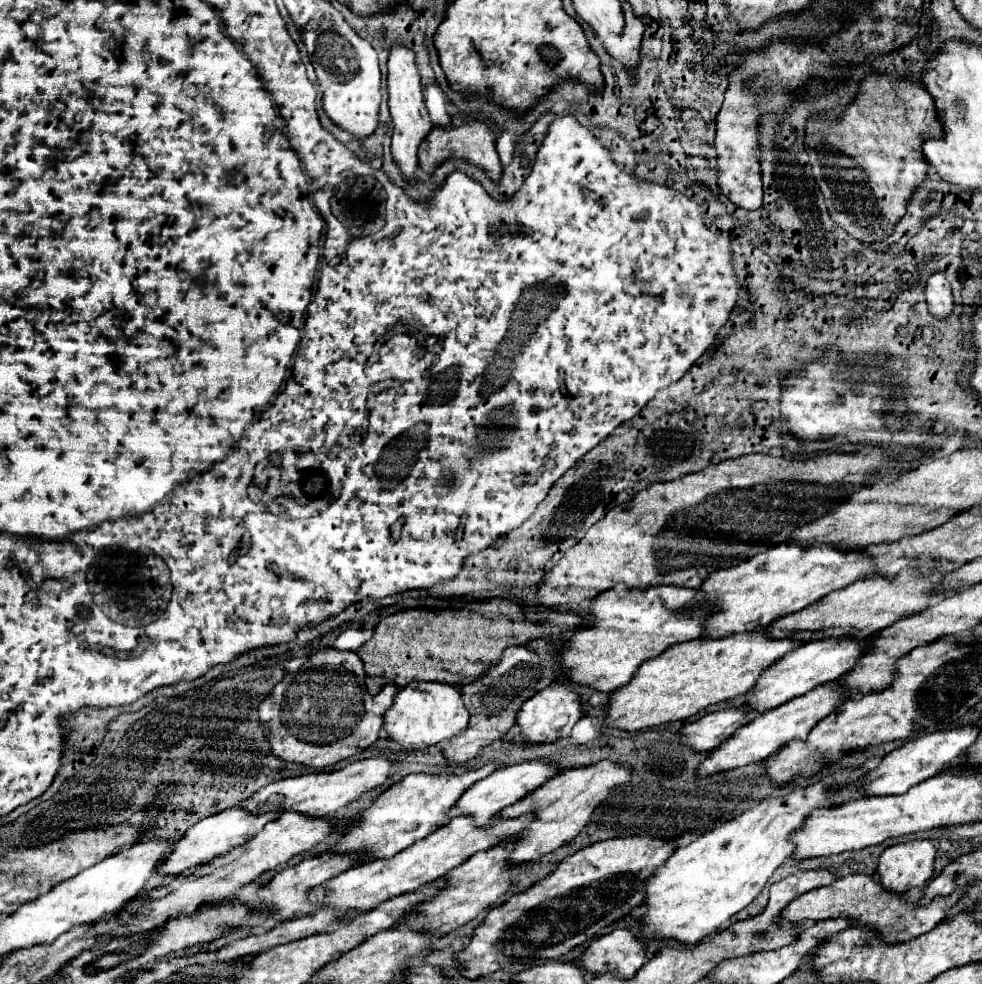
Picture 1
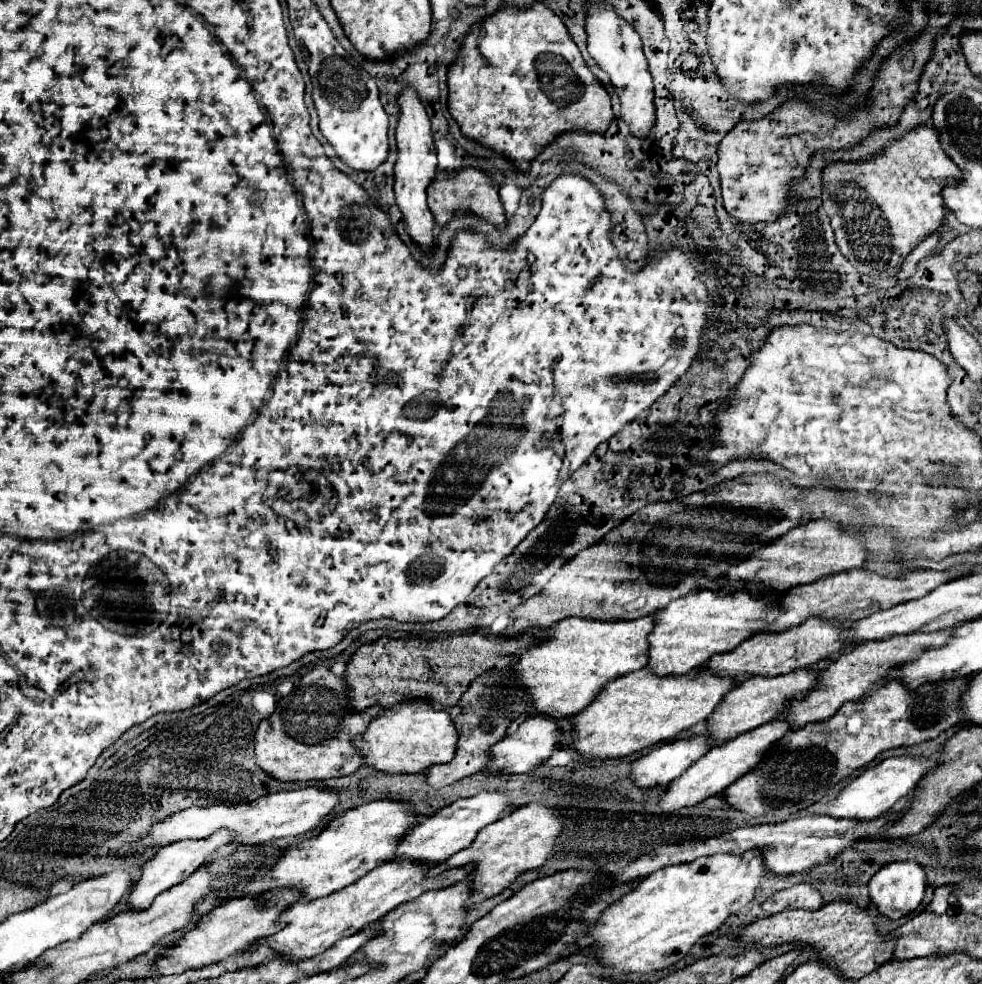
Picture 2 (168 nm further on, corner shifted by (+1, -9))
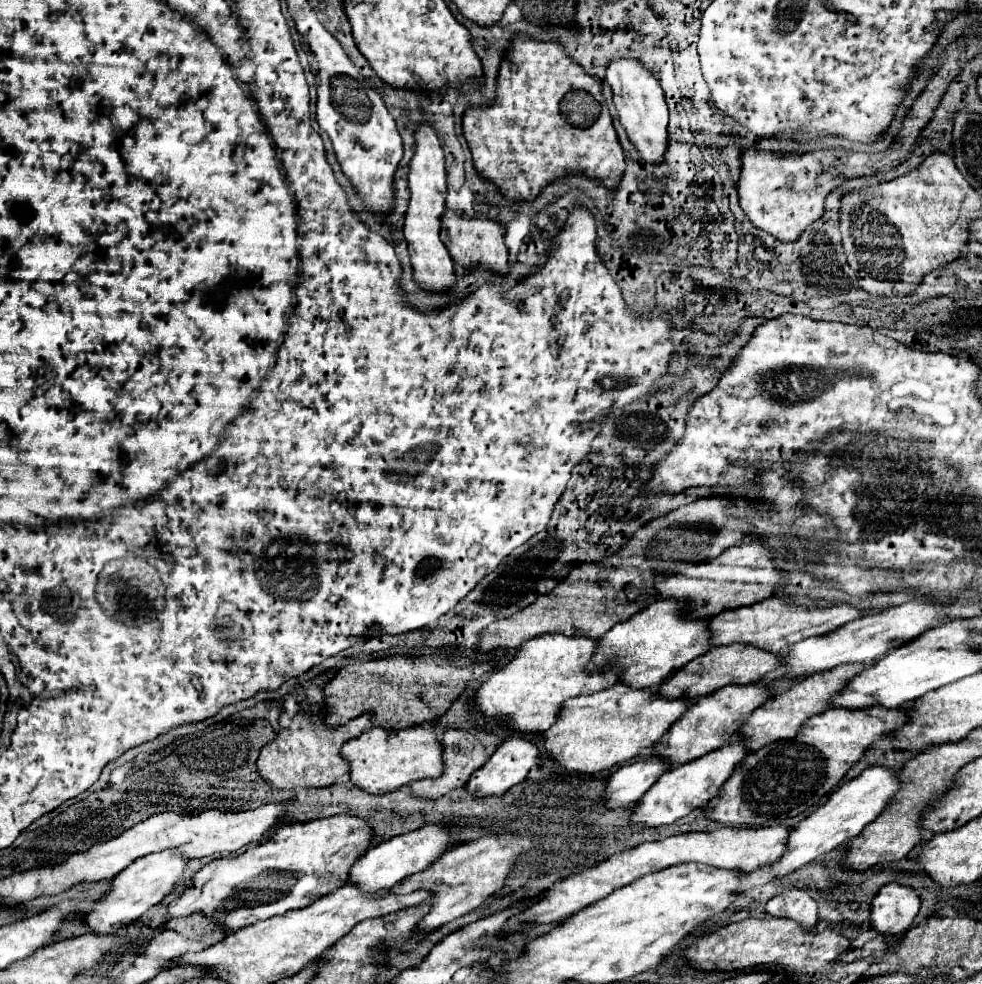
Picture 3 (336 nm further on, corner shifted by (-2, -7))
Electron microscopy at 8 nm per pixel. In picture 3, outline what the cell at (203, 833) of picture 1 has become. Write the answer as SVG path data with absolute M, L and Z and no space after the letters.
M159 851L137 859L125 871L121 871L117 877L111 879L111 891L107 893L107 897L103 897L85 915L89 931L107 935L129 925L131 921L137 921L147 909L161 903L163 897L173 891L173 887L181 881L185 867L187 867L187 859L179 851Z

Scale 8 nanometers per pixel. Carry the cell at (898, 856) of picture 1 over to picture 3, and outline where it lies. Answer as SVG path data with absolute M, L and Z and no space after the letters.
M887 883L879 889L871 903L869 921L879 933L891 933L887 937L893 941L913 925L919 907L921 899L911 885Z

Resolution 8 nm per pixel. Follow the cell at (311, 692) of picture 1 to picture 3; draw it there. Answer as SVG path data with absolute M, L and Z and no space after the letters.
M315 703L309 709L299 709L295 717L281 717L281 729L275 733L275 739L263 745L257 767L261 777L275 789L295 789L295 787L329 787L339 777L349 773L349 763L341 755L341 745L353 737L359 737L363 731L373 727L371 713L365 713L341 727L329 727L325 723L327 707L325 703Z

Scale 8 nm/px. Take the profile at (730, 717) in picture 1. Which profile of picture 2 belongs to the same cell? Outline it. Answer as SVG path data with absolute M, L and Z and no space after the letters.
M696 735L686 741L664 743L640 757L630 767L630 779L636 787L658 787L682 775L696 759L710 749L706 735Z

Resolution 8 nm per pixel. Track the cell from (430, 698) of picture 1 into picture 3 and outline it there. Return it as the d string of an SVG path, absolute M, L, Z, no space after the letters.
M435 723L413 725L407 729L371 727L363 735L347 741L341 755L351 763L351 781L367 793L389 793L407 783L425 777L439 777L443 773L443 745Z

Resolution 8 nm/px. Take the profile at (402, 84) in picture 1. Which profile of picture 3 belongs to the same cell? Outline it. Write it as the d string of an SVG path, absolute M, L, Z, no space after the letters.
M421 123L415 129L415 155L409 163L407 181L409 181L409 207L405 213L403 233L409 245L411 265L415 269L413 279L429 291L449 289L455 285L455 269L453 269L453 259L447 247L439 239L439 229L441 229L439 219L445 211L445 191L447 191L445 159L443 159L441 143L431 123Z

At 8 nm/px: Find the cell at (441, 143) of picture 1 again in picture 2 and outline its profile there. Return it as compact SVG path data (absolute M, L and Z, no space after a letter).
M460 169L454 175L438 173L438 177L428 187L428 205L440 227L444 227L458 211L464 211L464 213L478 215L480 219L492 223L496 229L502 229L506 225L506 217L500 203L502 201L498 197L498 189L492 185L490 177L478 169Z

